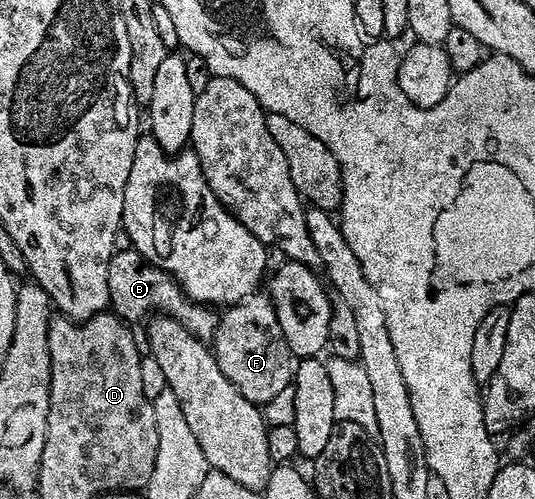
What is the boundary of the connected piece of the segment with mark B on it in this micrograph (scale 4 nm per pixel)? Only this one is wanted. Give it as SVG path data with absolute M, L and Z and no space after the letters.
M136 250L128 251L118 251L109 267L112 311L126 322L134 322L133 320L145 322L158 314L170 316L188 332L195 334L195 338L206 342L212 341L217 332L218 313L210 305L197 304L194 300L190 300L173 277L146 262Z

